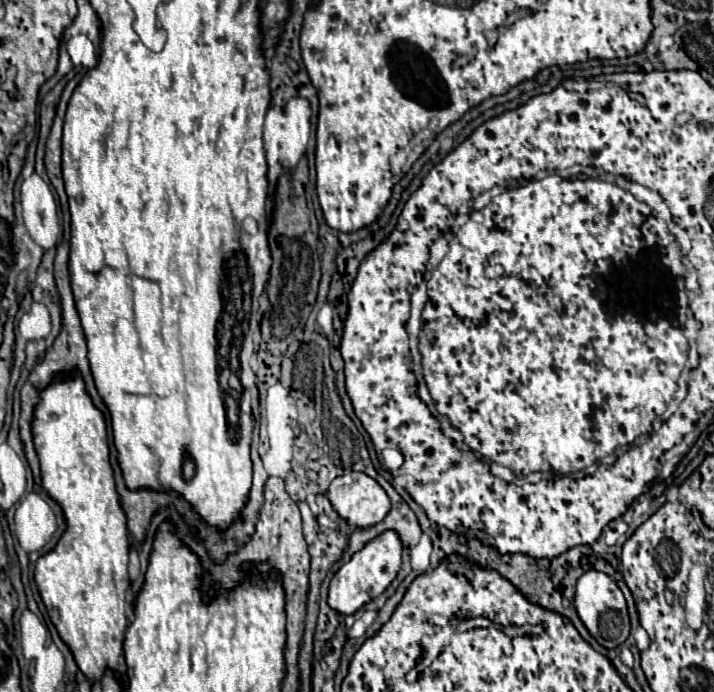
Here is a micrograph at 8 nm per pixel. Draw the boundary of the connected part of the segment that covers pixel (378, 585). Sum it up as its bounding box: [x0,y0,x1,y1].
[328,531,402,615]

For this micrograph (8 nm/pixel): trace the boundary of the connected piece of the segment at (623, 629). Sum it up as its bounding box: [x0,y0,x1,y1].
[574,571,630,649]

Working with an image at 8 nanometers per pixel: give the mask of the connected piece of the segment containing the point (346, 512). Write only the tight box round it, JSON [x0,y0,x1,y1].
[328,473,390,529]

